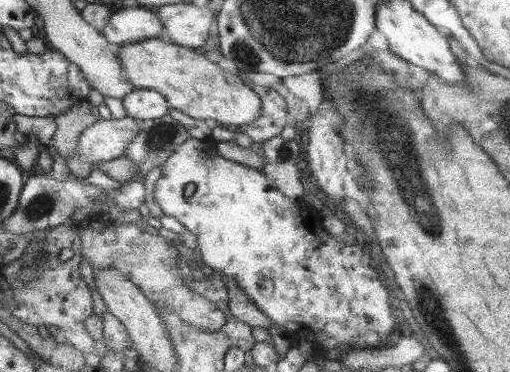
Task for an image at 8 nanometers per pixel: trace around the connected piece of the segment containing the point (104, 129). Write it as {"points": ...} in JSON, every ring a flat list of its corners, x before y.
{"points":[[129,116,123,119,99,120,83,131,77,154,66,162,70,173,74,177,85,179,96,162,105,164,123,159,142,127,142,120]]}

